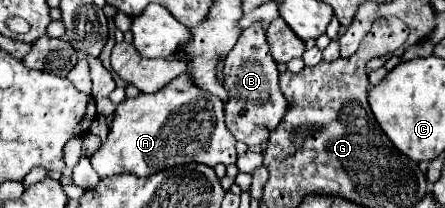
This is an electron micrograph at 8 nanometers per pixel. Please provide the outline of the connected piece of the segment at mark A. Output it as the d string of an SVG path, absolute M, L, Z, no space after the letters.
M185 72L153 94L125 98L115 108L109 136L91 156L91 164L101 178L117 174L153 176L165 168L189 162L231 166L237 160L235 142L237 140L223 122L223 102L217 96L205 94L205 90L195 88Z

